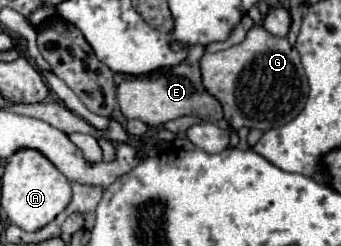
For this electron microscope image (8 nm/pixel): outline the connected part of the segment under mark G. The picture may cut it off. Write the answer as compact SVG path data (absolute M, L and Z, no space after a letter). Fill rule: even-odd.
M252 27L246 39L230 49L218 53L204 53L204 57L200 59L200 69L202 69L202 85L208 89L208 93L212 93L220 101L224 109L224 119L230 121L230 127L234 131L238 131L240 127L262 131L280 127L292 121L304 109L308 99L308 81L298 51L288 43L288 39L270 35L264 27Z

